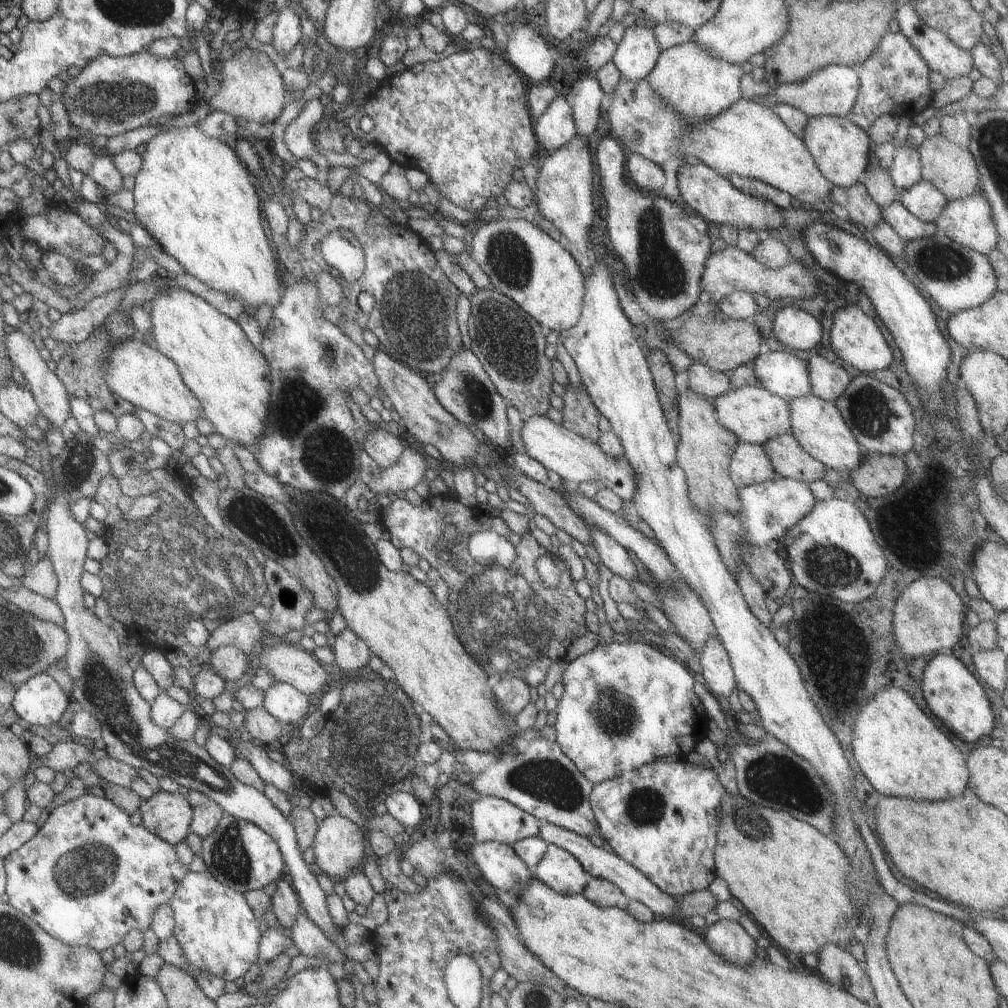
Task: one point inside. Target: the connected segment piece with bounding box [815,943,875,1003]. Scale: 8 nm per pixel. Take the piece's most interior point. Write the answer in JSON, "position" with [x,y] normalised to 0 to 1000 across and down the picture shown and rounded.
{"position":[831,959]}

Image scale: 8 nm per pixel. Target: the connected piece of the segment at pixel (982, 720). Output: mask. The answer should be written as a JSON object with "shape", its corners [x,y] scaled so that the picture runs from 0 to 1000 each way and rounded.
{"shape":[[[927,649],[917,663],[915,687],[923,704],[957,736],[977,735],[987,721],[983,695],[966,669],[946,650]]]}

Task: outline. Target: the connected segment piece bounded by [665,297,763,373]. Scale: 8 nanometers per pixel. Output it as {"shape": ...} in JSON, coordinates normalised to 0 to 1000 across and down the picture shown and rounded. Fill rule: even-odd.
{"shape":[[[701,295],[692,298],[691,302],[675,316],[662,320],[660,323],[662,323],[662,326],[667,326],[662,328],[662,334],[665,334],[665,329],[676,348],[681,349],[686,355],[688,354],[690,359],[701,362],[710,368],[724,369],[732,363],[748,360],[750,355],[754,353],[754,342],[756,341],[757,333],[750,324],[750,321],[746,317],[724,316],[711,306],[710,300]]]}

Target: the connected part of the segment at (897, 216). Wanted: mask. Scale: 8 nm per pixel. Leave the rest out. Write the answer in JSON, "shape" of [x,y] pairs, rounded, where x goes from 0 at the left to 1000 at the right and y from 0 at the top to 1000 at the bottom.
{"shape":[[[893,198],[873,206],[876,218],[895,236],[897,241],[925,235],[931,231],[927,221],[915,220],[903,212]]]}

